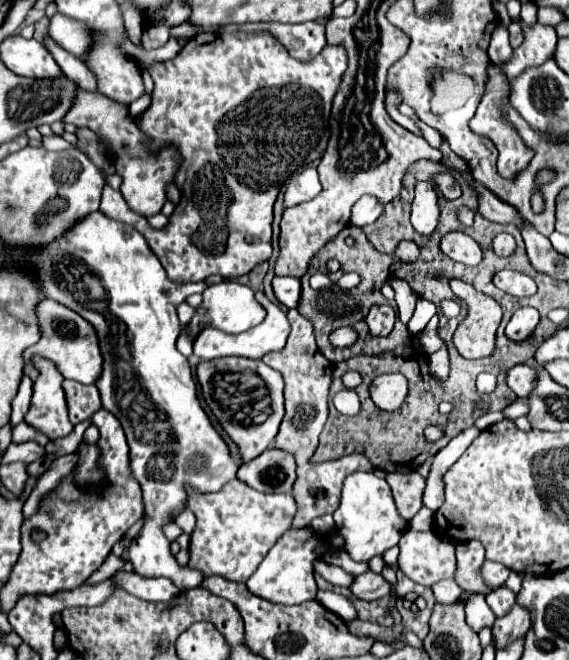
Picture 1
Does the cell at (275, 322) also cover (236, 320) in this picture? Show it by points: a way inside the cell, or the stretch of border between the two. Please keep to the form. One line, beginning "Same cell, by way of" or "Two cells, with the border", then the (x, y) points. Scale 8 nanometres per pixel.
Two cells, with the border (194, 340), (207, 326), (212, 326), (214, 329), (229, 334), (245, 333), (248, 329), (259, 326), (265, 319), (265, 309), (255, 300), (255, 293)

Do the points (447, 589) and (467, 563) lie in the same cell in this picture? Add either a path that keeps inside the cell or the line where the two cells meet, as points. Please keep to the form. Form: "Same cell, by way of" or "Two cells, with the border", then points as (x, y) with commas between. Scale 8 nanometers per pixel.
Two cells, with the border (455, 578), (456, 583), (458, 583), (458, 585), (464, 590), (464, 592), (459, 596), (458, 601)

